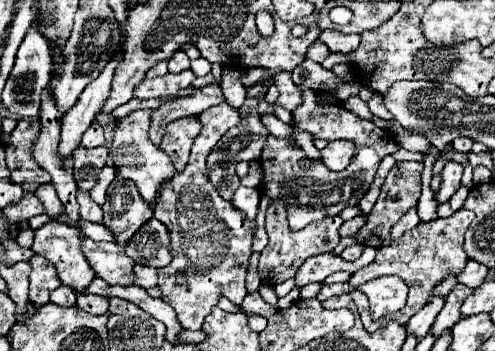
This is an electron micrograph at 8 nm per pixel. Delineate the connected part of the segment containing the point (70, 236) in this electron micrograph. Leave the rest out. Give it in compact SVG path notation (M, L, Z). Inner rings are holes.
M45 223L35 229L33 251L49 259L61 277L63 285L83 291L95 277L85 255L81 253L81 231L67 223Z

